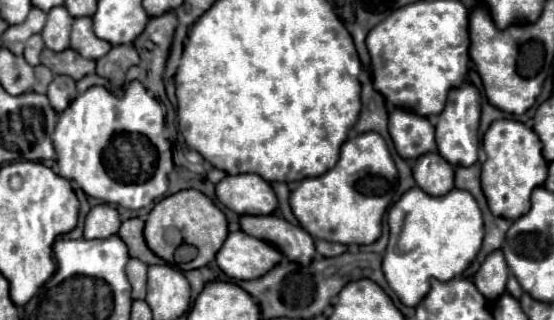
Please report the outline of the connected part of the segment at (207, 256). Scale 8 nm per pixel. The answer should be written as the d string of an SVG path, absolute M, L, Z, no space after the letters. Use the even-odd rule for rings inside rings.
M186 189L186 191L178 191L170 197L164 197L162 201L158 201L154 205L154 209L148 213L146 219L146 227L144 227L144 239L146 245L152 249L152 253L156 253L158 257L162 257L164 261L172 263L172 245L168 245L164 241L164 233L168 233L168 229L178 229L182 233L182 241L190 243L198 249L198 257L190 263L192 269L204 267L210 261L214 261L218 249L222 247L226 235L228 235L228 227L226 227L226 217L224 213L200 191L196 189Z

